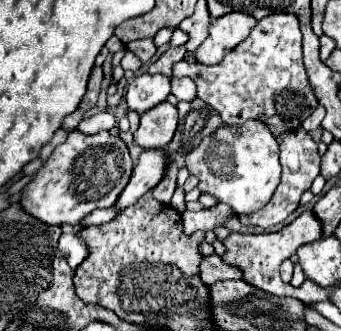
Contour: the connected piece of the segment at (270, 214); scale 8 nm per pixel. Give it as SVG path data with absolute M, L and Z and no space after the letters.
M294 130L290 134L280 134L278 138L278 144L280 144L280 162L282 162L282 182L280 186L276 188L272 200L260 210L260 212L254 212L254 214L244 214L244 216L238 216L242 224L250 226L260 226L260 228L270 228L274 224L280 224L284 222L300 204L300 196L304 194L304 190L308 190L314 182L314 178L320 174L320 156L318 156L318 148L316 148L316 142L310 138L310 134L306 130Z

